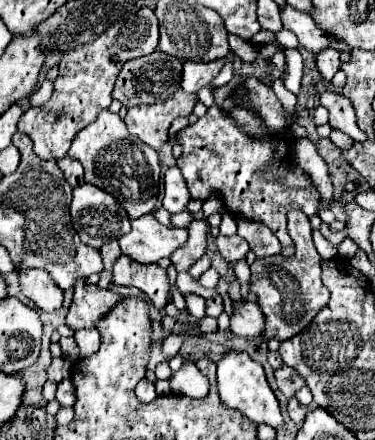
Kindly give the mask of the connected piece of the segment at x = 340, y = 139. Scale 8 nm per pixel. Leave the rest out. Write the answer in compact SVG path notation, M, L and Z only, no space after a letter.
M337 129L332 130L329 138L340 149L349 149L354 144L351 137Z

